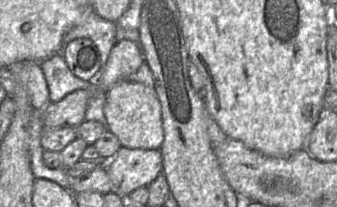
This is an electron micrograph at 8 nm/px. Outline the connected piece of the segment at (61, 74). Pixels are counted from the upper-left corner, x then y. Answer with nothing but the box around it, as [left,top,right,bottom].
[40,53,97,121]

